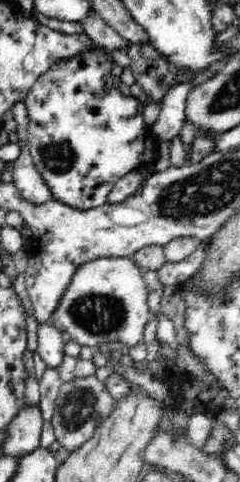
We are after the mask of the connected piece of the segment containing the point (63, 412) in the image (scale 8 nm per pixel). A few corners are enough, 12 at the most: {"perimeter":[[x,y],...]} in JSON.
{"perimeter":[[95,375],[63,382],[50,420],[66,450],[94,436],[115,400]]}

